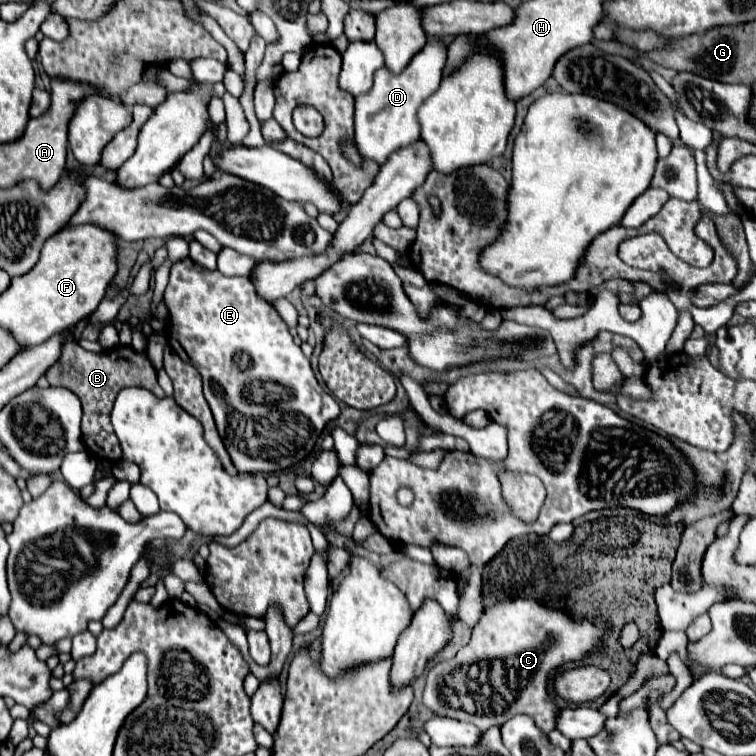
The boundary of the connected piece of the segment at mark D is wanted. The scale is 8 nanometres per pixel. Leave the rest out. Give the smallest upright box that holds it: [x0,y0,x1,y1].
[355,42,447,166]

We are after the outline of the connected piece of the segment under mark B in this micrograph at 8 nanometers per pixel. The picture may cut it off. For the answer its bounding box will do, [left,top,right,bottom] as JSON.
[47,344,165,462]

